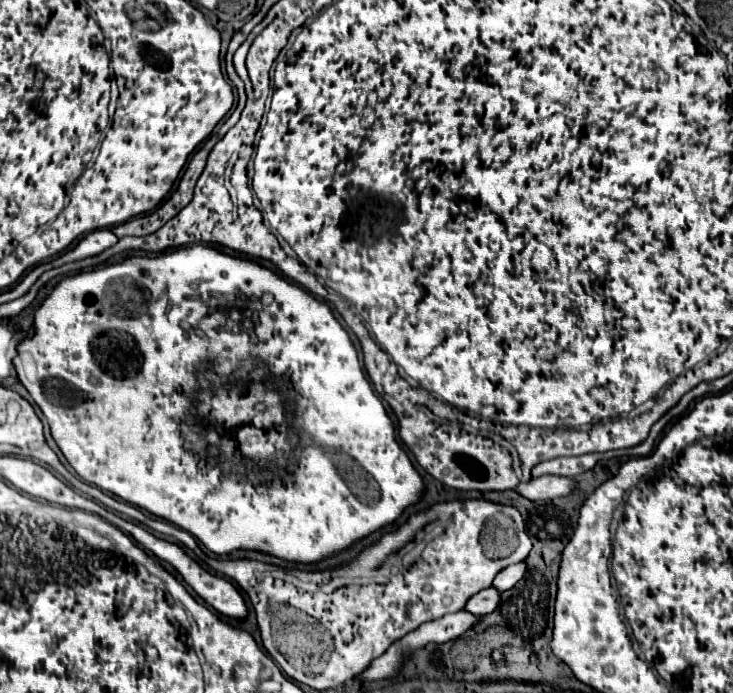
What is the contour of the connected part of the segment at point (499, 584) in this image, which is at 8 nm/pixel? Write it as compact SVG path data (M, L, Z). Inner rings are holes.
M526 562L512 564L512 566L504 568L502 572L498 572L498 576L494 578L494 584L492 584L492 586L496 586L500 592L510 590L518 580L522 580L522 578L524 578L526 570L528 570L528 564L526 564Z

